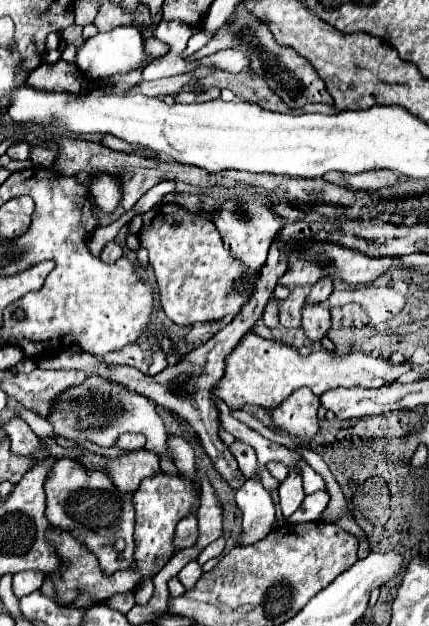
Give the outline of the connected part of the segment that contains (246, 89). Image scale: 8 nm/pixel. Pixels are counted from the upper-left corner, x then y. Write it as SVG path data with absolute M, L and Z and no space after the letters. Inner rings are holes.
M243 69L239 73L227 73L227 71L217 71L210 77L200 80L199 85L205 89L205 93L219 93L219 89L231 89L239 99L249 101L249 103L257 103L263 109L269 111L277 111L277 113L315 113L315 111L325 111L325 113L335 113L335 105L333 103L325 103L325 105L317 105L317 103L309 103L303 109L291 109L287 103L281 101L281 97L275 95L275 91L271 91L271 87L267 85L267 81L263 81L263 77L253 75L251 71Z

